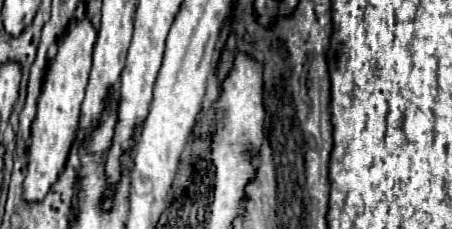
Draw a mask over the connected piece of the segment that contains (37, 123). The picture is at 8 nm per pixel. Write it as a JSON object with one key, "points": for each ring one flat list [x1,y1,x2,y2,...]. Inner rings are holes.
{"points":[[87,17,73,23,71,31,63,37,59,51,49,65,49,71,43,81,41,97,37,101,37,115,31,123,31,145,29,145,29,171,23,183,23,199,25,201,41,201,51,185,57,181,59,171,63,169,69,149,77,137,81,103,91,71,91,55,93,45,97,41,97,31]]}

